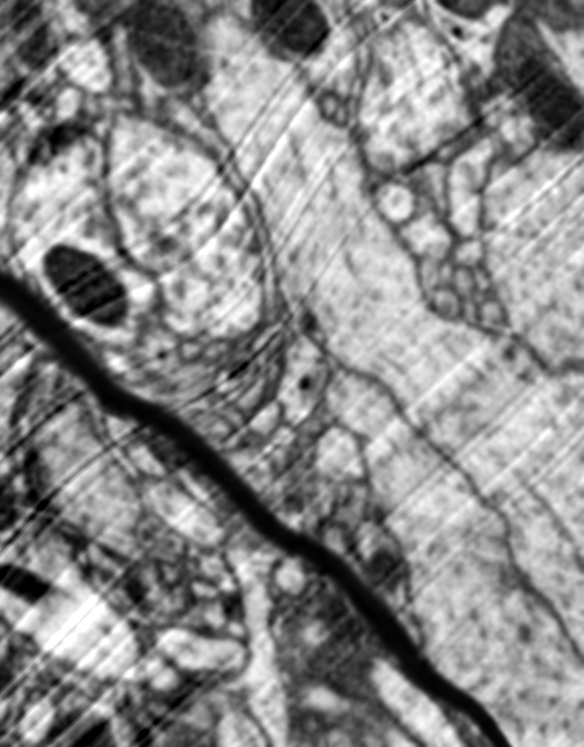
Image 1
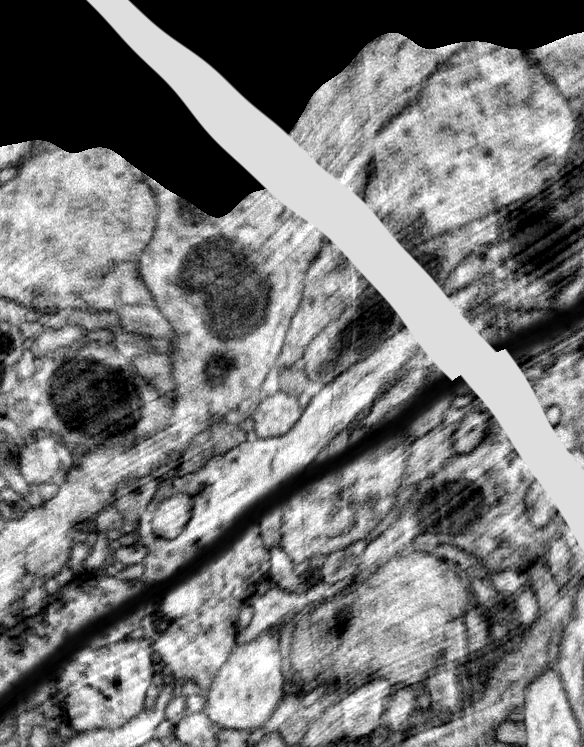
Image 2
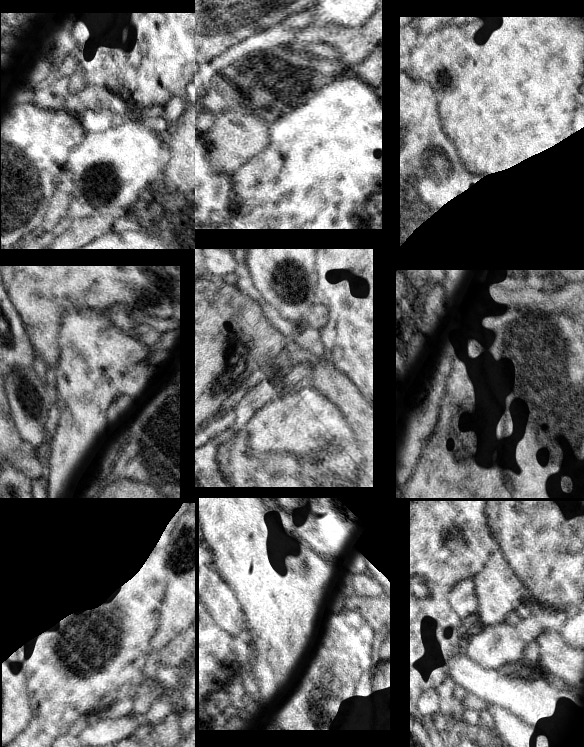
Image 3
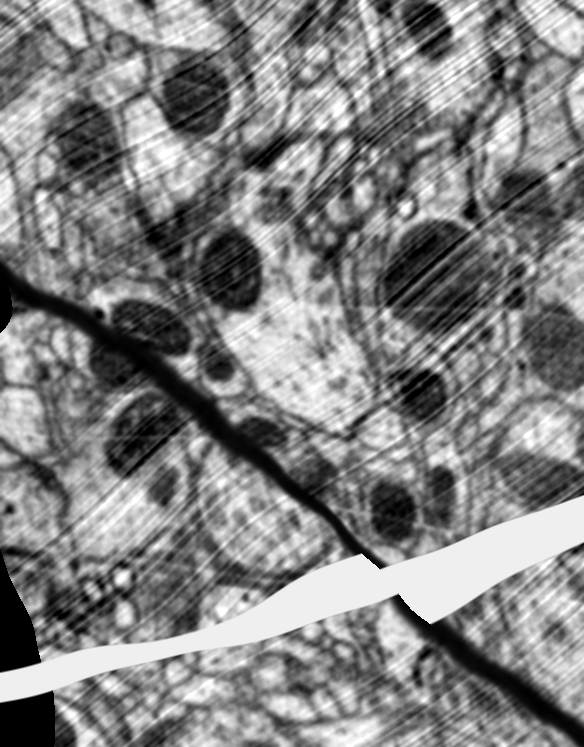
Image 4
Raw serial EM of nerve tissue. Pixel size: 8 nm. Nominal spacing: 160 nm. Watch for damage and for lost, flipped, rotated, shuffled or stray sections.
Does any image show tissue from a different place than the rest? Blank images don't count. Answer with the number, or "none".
none

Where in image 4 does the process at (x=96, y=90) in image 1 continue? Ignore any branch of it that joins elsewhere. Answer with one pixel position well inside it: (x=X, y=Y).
(x=67, y=20)

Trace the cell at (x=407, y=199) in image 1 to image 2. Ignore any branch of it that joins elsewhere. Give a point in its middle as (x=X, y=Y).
(x=46, y=459)

